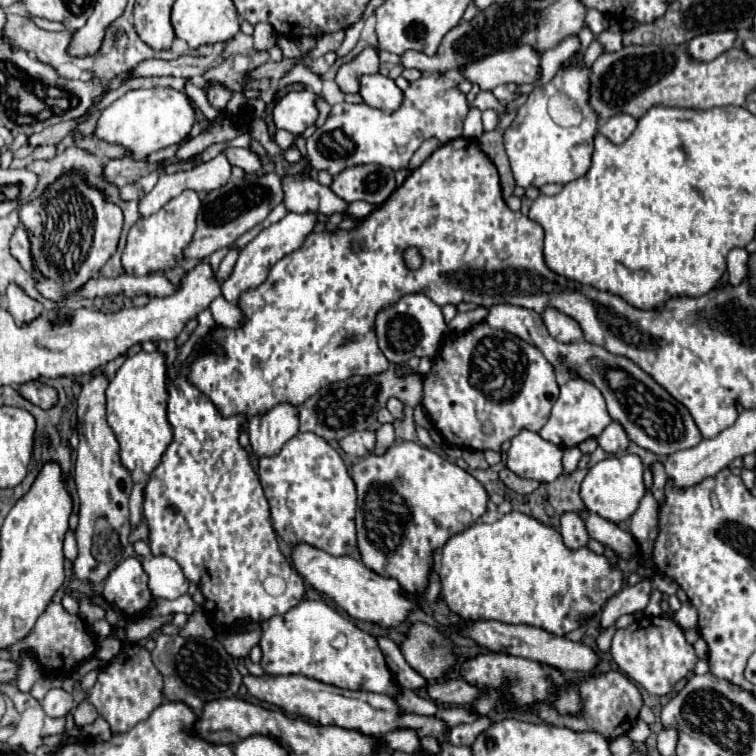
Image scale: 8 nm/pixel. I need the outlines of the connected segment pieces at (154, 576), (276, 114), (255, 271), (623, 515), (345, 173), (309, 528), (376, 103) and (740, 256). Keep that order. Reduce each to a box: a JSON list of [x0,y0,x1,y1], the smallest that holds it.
[[142,554,190,600],[272,90,318,134],[222,212,318,302],[580,454,646,524],[330,164,396,206],[258,432,356,556],[360,74,402,114],[728,248,748,286]]

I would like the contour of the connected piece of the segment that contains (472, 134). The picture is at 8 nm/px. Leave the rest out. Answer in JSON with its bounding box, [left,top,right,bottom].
[463,107,483,138]

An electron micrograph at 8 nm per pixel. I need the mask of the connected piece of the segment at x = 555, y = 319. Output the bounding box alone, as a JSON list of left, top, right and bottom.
[540,308,582,344]

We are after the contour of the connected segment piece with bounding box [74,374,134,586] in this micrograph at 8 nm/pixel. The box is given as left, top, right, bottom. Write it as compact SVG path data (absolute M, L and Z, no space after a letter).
M100 374L94 376L88 384L82 386L80 398L78 398L78 434L80 444L76 450L76 464L74 464L74 482L78 490L80 500L80 522L76 528L76 540L78 540L78 556L74 560L74 576L78 580L84 580L92 586L100 584L110 570L118 564L98 564L92 556L92 538L96 530L96 522L104 518L112 530L118 532L122 548L128 544L130 536L130 510L128 510L128 498L132 492L132 478L130 472L122 466L118 456L118 442L114 438L114 432L108 428L104 420L104 390L108 386L108 380Z

